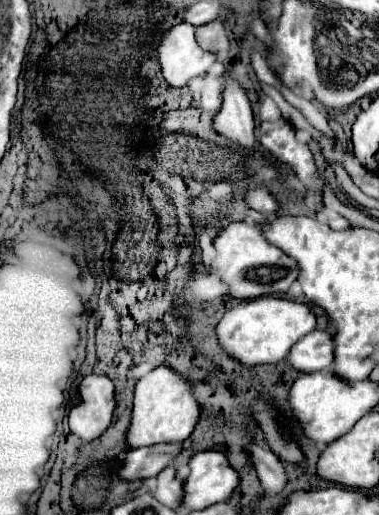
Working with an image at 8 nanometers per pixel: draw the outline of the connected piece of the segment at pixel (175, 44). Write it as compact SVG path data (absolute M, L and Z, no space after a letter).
M184 22L160 36L158 56L162 76L170 86L186 86L190 78L206 74L210 66L220 60L218 54L198 46L194 30L196 26Z

